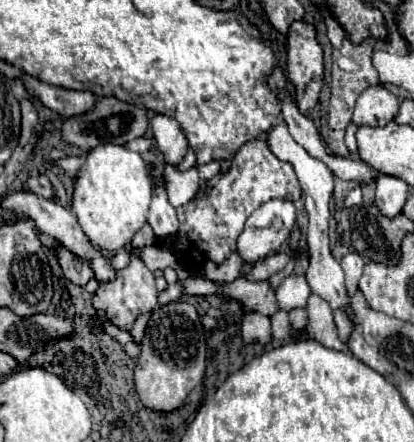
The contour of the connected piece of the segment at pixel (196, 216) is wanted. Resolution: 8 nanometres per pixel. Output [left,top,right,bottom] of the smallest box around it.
[159,140,301,268]

